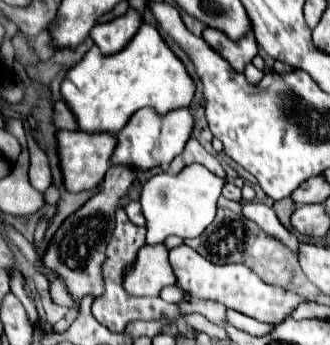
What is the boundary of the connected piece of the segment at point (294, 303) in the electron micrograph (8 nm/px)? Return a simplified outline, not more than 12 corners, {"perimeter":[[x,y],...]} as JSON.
{"perimeter":[[169,251],[177,285],[267,325],[311,299],[267,285],[247,265]]}

